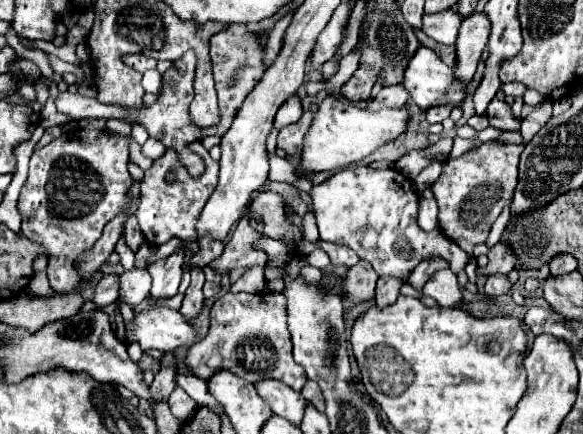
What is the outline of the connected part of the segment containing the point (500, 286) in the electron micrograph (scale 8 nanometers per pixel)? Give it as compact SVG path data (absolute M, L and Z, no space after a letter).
M492 275L492 277L488 277L488 281L486 281L484 293L486 293L488 297L498 297L498 295L508 293L510 289L512 289L512 283L510 283L510 279L508 279L506 275Z

